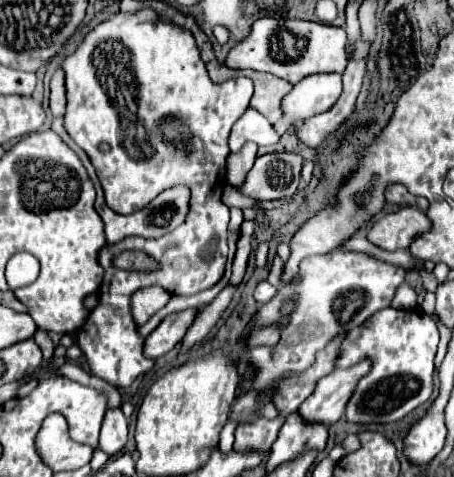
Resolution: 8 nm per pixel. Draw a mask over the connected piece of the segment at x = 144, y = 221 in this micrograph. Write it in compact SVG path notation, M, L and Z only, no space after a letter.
M97 189L95 209L105 223L105 235L109 245L119 243L121 239L133 235L155 239L173 231L179 225L179 217L175 217L175 211L171 211L171 191L161 193L149 207L141 209L139 213L121 215L107 207L103 191Z

